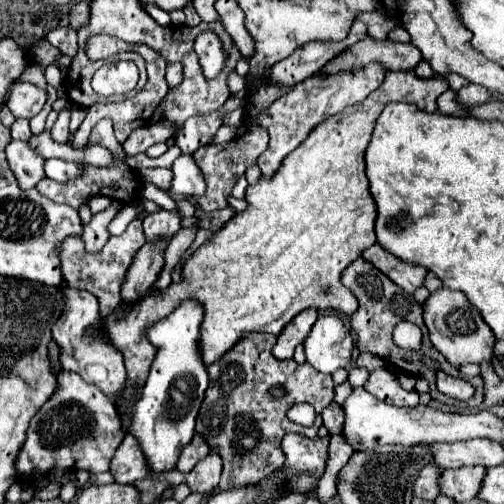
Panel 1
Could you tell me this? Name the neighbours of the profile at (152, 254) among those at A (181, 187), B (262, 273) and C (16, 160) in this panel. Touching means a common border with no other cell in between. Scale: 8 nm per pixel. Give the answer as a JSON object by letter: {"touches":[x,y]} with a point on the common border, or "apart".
{"A":"apart","B":{"touches":[139,298]},"C":"apart"}

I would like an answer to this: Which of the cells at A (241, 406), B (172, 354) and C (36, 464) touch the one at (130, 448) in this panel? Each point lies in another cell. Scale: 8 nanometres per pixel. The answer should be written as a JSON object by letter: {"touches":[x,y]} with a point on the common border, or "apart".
{"A":"apart","B":{"touches":[141,449]},"C":{"touches":[115,451]}}

